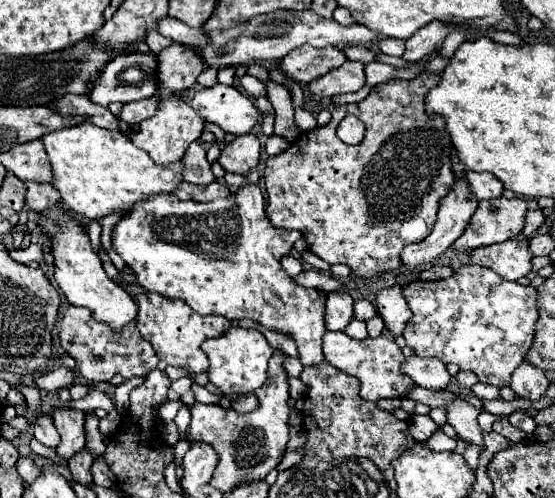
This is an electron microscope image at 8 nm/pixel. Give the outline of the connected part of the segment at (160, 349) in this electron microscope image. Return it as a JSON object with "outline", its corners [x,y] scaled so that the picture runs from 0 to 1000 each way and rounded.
{"outline":[[[223,536],[216,544],[216,572],[245,604],[245,612],[249,612],[249,665],[256,669],[256,677],[263,685],[270,685],[285,721],[310,729],[317,737],[335,737],[346,745],[346,753],[375,741],[375,717],[364,705],[364,689],[371,681],[400,677],[411,665],[414,645],[407,637],[360,633],[335,604],[324,604],[324,600],[303,604],[303,596],[288,596],[285,588],[267,588],[263,580],[252,580],[252,572],[245,572],[245,552],[231,536]]]}

